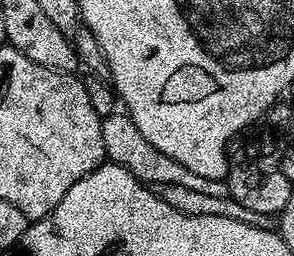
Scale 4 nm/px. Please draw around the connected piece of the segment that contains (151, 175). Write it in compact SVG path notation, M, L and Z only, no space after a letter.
M116 112L103 119L102 122L102 143L105 144L105 156L119 166L125 167L139 182L144 185L152 186L155 183L176 184L204 195L212 197L230 196L228 186L224 179L211 180L209 177L200 176L197 172L192 172L179 164L171 157L166 156L163 152L158 152L153 144L139 133L137 126L132 123L130 115L123 112Z

